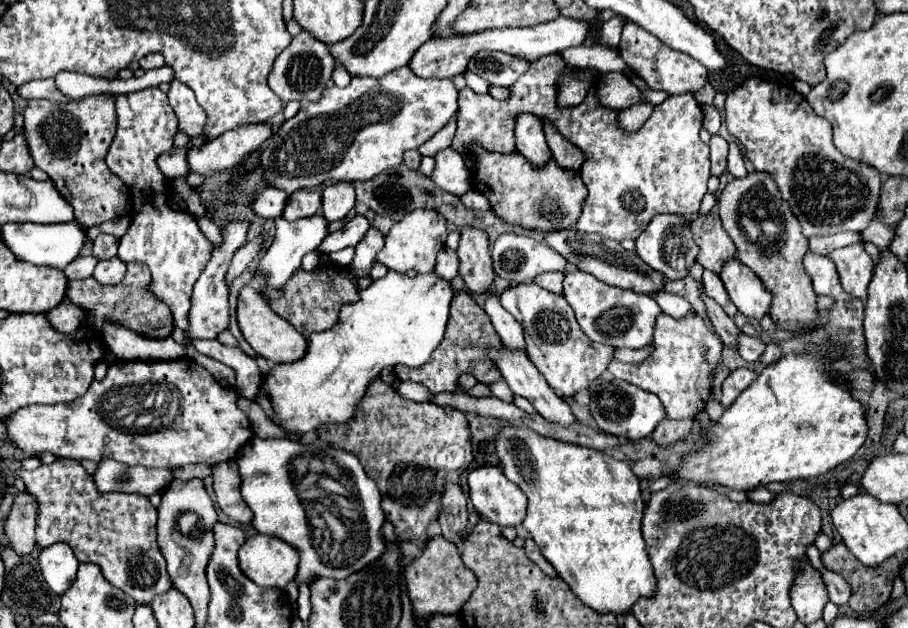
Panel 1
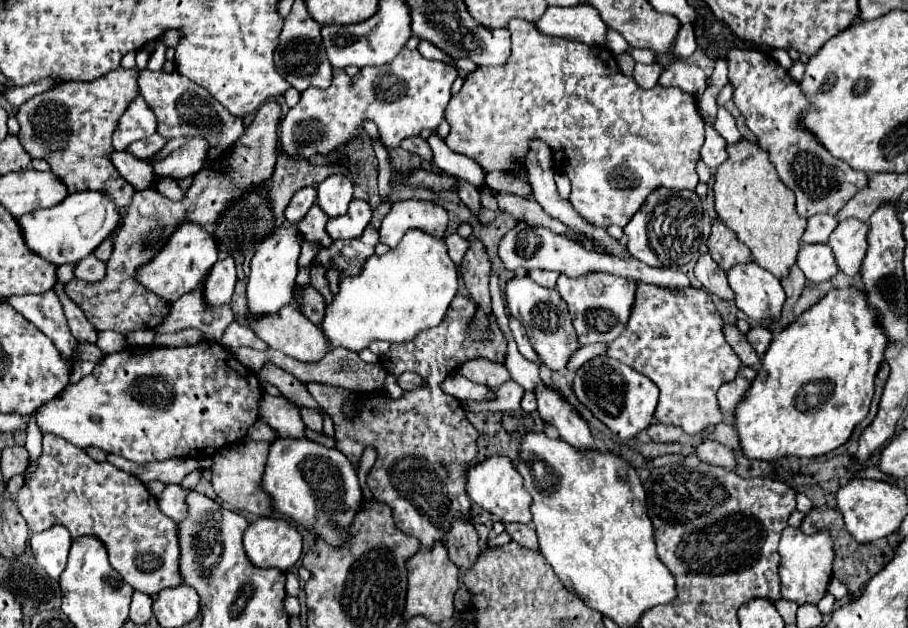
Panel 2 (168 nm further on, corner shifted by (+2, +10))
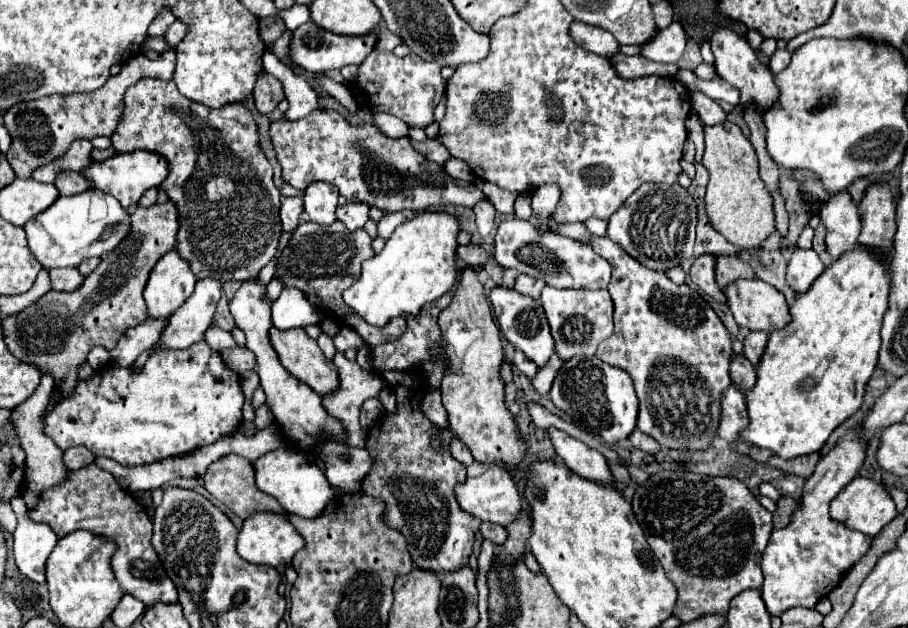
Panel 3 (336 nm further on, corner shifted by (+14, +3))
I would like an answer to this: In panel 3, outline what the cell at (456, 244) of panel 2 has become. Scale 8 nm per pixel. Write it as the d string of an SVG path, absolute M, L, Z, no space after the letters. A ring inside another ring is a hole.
M464 245L464 247L458 247L458 259L464 261L464 263L468 263L468 265L484 265L490 257L492 257L492 253L488 253L480 245Z

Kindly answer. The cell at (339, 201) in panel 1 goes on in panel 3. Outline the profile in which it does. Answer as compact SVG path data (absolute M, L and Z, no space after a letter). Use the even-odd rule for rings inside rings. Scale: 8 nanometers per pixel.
M314 181L304 189L304 211L310 221L320 225L330 225L336 221L338 207L338 187L326 181Z

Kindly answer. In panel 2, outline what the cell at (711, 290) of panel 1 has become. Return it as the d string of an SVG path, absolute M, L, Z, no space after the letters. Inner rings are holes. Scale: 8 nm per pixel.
M702 254L694 266L694 276L704 284L704 288L722 298L722 300L728 300L732 302L734 300L734 292L730 290L728 286L728 280L726 280L726 272L712 260L710 254Z

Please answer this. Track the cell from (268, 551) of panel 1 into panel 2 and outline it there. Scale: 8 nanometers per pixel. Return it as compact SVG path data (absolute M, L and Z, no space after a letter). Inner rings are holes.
M258 518L244 532L244 550L258 568L290 570L302 554L302 536L282 518Z

